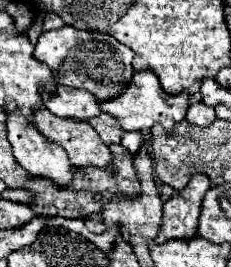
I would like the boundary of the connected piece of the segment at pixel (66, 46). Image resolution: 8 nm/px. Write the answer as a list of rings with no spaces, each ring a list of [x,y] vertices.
[[[72,26],[42,32],[34,50],[34,58],[44,62],[52,70],[56,84],[70,88],[84,88],[90,94],[94,94],[100,102],[124,94],[134,76],[132,68],[134,54],[130,48],[124,48],[108,34],[80,32]]]

